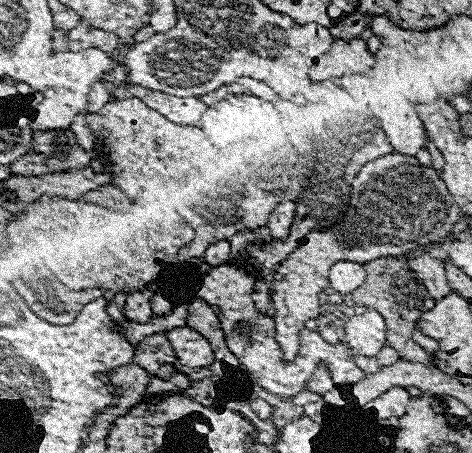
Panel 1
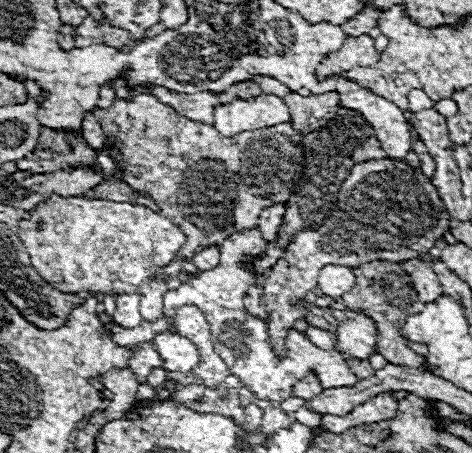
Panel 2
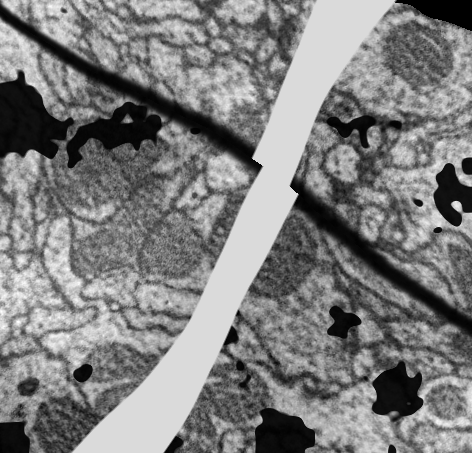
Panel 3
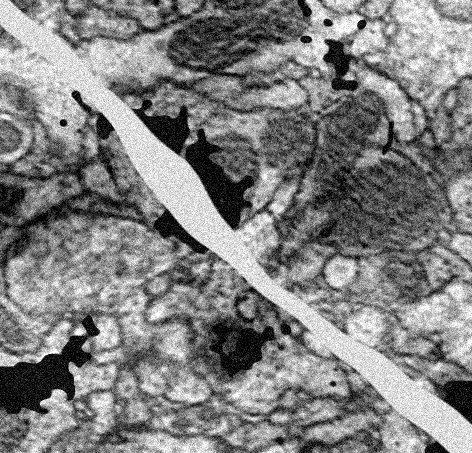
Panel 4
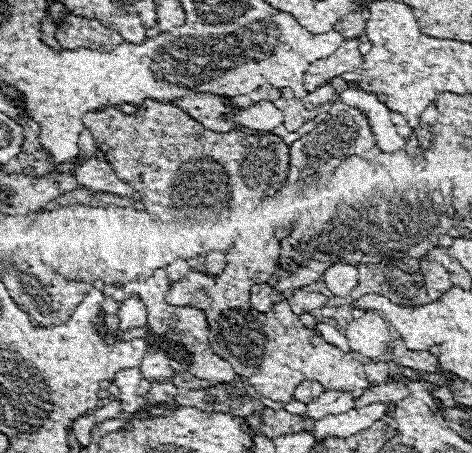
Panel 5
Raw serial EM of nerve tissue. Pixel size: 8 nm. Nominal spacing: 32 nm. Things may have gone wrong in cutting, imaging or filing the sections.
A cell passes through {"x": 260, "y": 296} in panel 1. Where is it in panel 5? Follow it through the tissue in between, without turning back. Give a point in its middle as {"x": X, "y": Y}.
{"x": 262, "y": 296}

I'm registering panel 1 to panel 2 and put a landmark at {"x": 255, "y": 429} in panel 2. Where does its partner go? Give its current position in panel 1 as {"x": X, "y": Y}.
{"x": 264, "y": 425}

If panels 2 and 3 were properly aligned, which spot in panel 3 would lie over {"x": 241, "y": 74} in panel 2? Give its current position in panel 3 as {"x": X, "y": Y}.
{"x": 160, "y": 342}

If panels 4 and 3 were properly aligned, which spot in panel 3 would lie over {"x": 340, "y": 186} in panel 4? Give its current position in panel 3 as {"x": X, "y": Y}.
{"x": 134, "y": 193}

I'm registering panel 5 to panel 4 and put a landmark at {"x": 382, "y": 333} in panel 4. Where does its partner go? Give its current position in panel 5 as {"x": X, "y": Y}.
{"x": 382, "y": 342}

